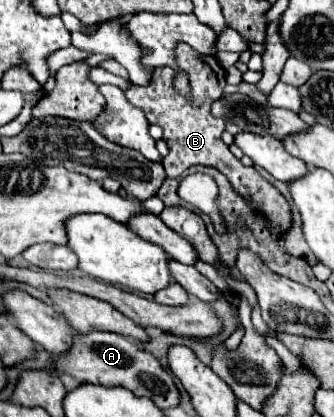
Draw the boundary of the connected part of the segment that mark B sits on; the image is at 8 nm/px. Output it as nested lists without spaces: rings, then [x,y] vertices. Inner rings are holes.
[[[177,43],[175,63],[177,63],[179,69],[189,73],[189,81],[191,81],[191,87],[193,87],[191,99],[179,95],[171,87],[171,81],[173,81],[173,75],[175,75],[175,71],[171,67],[157,67],[153,81],[147,87],[135,87],[135,83],[131,83],[125,89],[125,97],[129,99],[129,103],[139,107],[145,113],[145,119],[149,123],[159,125],[163,129],[163,139],[169,147],[167,157],[163,157],[163,167],[165,167],[167,177],[181,177],[181,173],[191,165],[217,167],[231,181],[233,189],[237,193],[241,193],[243,197],[247,197],[251,203],[257,203],[263,209],[263,213],[269,217],[273,229],[279,235],[283,235],[291,225],[291,211],[289,211],[285,197],[267,179],[263,179],[257,173],[255,167],[243,167],[241,161],[231,155],[229,147],[221,141],[225,121],[215,119],[209,111],[211,103],[223,95],[225,69],[221,67],[221,63],[215,57],[199,55],[197,51],[193,51],[185,43]]]

